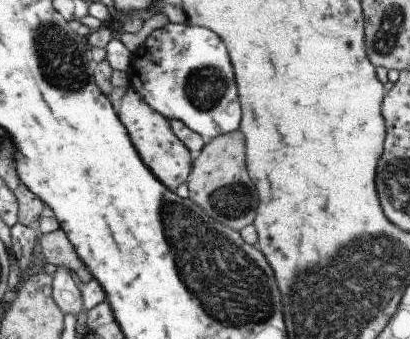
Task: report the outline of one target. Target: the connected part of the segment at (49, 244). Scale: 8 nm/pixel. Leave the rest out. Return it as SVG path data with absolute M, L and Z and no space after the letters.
M60 228L45 234L39 234L37 245L40 245L40 253L42 253L42 257L44 257L50 269L66 266L70 272L73 272L77 281L82 283L92 281L92 275L88 273L84 263L76 257L76 253L72 251L66 235Z

